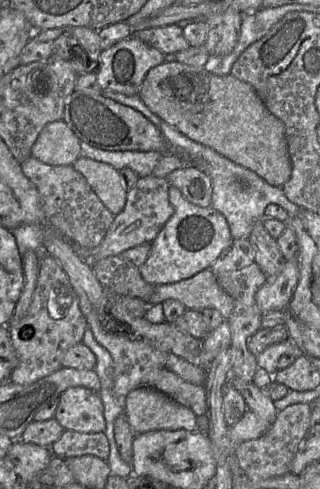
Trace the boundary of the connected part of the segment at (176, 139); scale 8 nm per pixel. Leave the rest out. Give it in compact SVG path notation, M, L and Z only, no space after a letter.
M163 120L159 129L167 143L174 150L172 155L186 157L193 163L190 165L196 166L210 176L212 181L210 207L225 217L233 239L248 239L253 226L267 218L264 216L264 210L270 204L281 206L288 212L290 217L295 216L301 210L299 206L287 199L281 187L268 184L256 173L233 163L211 148L191 140Z

